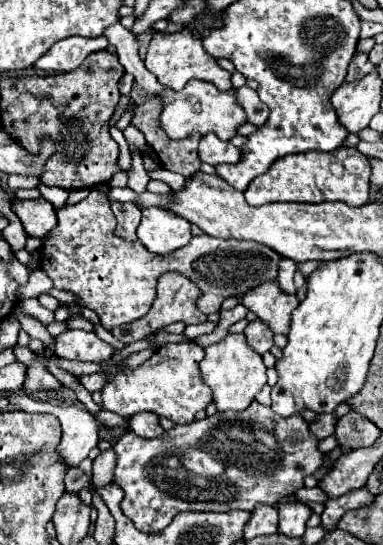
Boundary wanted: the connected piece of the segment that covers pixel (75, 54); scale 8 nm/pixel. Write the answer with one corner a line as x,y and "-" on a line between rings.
104,36
64,38
64,40
56,42
48,52
44,52
44,56
40,56
40,60
36,62
36,68
46,70
46,72
70,72
70,70
78,68
88,54
100,52
106,46
108,44
106,44

